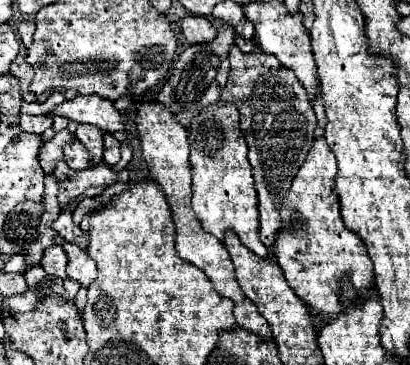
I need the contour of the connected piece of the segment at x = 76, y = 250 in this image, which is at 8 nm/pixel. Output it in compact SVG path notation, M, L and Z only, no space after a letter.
M65 242L63 250L67 252L67 258L69 258L67 276L71 280L77 280L81 286L89 286L91 280L95 280L95 276L97 276L95 260L91 260L91 256L87 256L85 248L71 244L71 242Z

